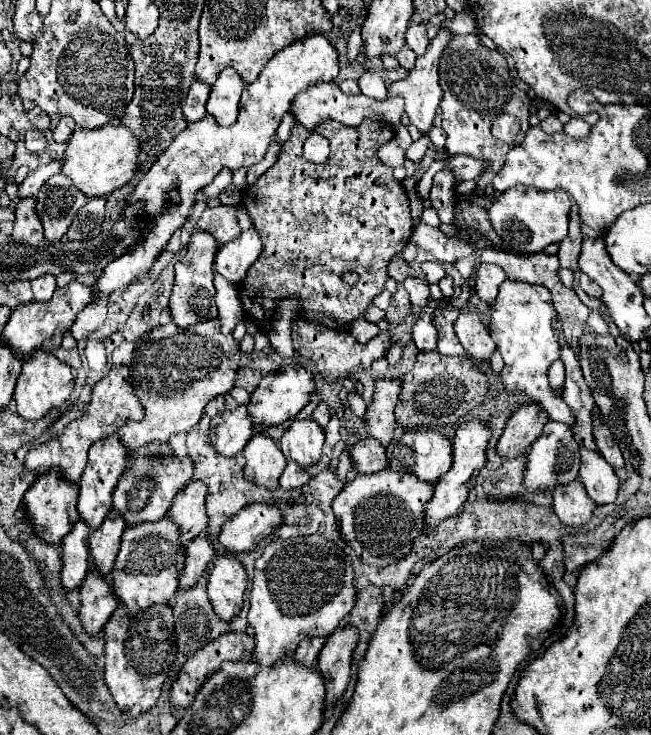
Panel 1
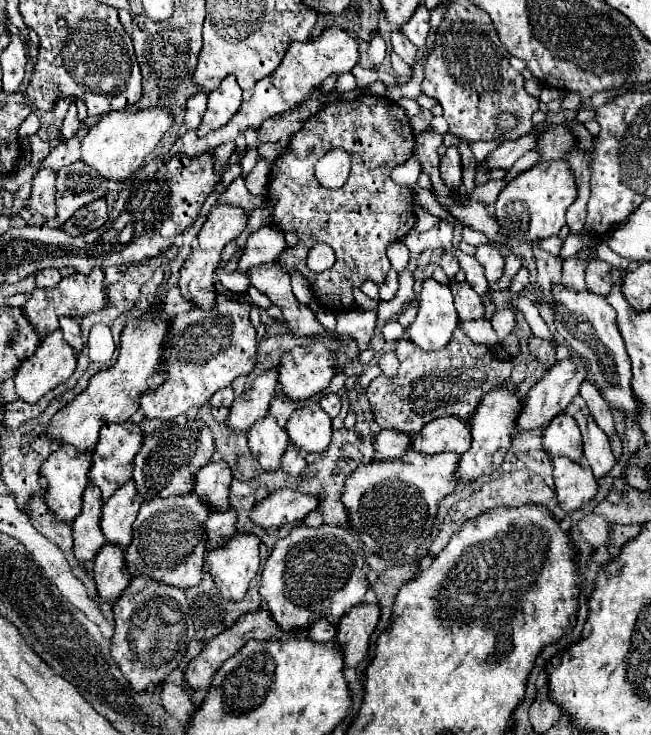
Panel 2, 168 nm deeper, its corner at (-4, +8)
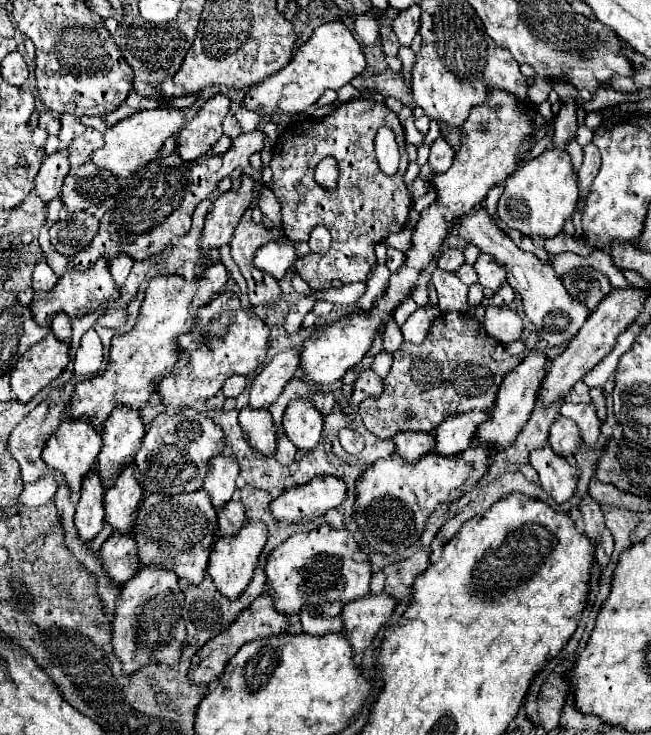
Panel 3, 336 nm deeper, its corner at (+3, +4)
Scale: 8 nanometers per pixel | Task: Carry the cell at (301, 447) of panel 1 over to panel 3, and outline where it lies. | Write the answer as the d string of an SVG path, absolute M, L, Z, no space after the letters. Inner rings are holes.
M295 399L283 415L283 429L297 449L309 451L321 441L323 417L311 401Z

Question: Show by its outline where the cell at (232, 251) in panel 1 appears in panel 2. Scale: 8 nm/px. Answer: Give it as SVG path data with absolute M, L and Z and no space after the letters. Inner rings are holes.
M270 225L262 227L248 237L244 255L240 257L240 263L238 263L238 271L248 271L250 267L262 265L262 263L274 263L278 261L278 257L284 253L286 247L288 245L284 241L282 231Z

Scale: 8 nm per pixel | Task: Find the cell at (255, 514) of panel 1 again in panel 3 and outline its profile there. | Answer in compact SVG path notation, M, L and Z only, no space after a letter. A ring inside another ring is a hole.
M315 477L307 485L285 489L271 501L269 511L277 523L299 523L321 517L345 499L345 483L335 477Z

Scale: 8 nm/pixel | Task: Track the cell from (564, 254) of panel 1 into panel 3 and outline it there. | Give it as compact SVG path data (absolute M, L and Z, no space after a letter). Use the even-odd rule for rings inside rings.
M567 101L561 105L561 111L555 121L555 133L553 133L553 145L565 149L569 141L577 137L577 105L573 101Z

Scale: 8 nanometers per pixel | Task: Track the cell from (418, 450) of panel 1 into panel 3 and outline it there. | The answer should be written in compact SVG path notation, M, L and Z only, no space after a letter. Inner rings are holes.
M471 411L457 413L447 417L435 431L435 447L433 453L441 453L445 457L453 457L471 447L477 427L489 419L487 411Z

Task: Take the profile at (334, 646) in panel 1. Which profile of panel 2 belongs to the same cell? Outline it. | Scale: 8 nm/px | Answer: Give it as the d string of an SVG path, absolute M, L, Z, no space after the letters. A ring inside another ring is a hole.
M358 605L342 615L338 621L336 643L344 649L344 665L356 667L366 659L370 637L380 619L380 605Z

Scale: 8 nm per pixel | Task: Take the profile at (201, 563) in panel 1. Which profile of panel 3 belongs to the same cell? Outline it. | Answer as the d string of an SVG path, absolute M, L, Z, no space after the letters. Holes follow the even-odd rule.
M231 499L225 507L217 511L217 527L219 527L219 537L223 535L233 535L237 533L245 523L245 509L241 501Z

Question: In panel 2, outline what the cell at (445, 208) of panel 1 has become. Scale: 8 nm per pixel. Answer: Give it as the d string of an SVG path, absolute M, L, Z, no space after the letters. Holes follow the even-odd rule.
M448 147L440 159L440 175L450 189L458 189L462 185L462 163L456 147Z

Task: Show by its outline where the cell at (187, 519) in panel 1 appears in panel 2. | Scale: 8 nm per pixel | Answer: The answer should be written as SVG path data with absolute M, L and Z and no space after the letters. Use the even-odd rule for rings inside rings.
M212 461L204 469L200 469L196 477L194 493L202 497L214 511L230 507L230 483L232 483L232 469L226 461Z

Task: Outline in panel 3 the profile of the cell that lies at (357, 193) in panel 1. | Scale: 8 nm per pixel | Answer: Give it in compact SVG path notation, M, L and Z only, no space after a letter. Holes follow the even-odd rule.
M351 99L335 107L321 121L311 119L287 125L273 147L273 159L269 163L273 171L273 193L281 203L283 233L291 241L307 241L313 225L325 225L333 237L327 255L317 255L311 251L295 263L297 273L311 285L311 289L331 289L333 279L343 283L365 281L369 269L377 265L373 251L375 243L385 239L389 233L401 231L406 225L411 197L401 177L407 163L405 131L397 115L387 105L371 99ZM381 125L395 131L397 145L401 149L401 165L395 175L385 175L375 157L373 139ZM327 155L333 155L341 163L341 187L335 191L325 191L313 181L313 169Z

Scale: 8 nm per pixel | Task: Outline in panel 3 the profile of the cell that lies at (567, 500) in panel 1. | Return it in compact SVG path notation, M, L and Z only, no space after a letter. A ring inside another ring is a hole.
M543 447L533 451L529 455L529 461L539 473L541 487L555 499L555 503L565 503L575 495L579 469L565 457L553 453L551 447Z

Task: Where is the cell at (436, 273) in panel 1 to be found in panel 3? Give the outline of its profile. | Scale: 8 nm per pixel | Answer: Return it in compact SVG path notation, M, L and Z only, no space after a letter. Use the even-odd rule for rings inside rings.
M447 249L439 255L437 259L437 267L443 269L443 271L449 271L449 273L455 273L461 265L463 265L463 253L459 249Z

